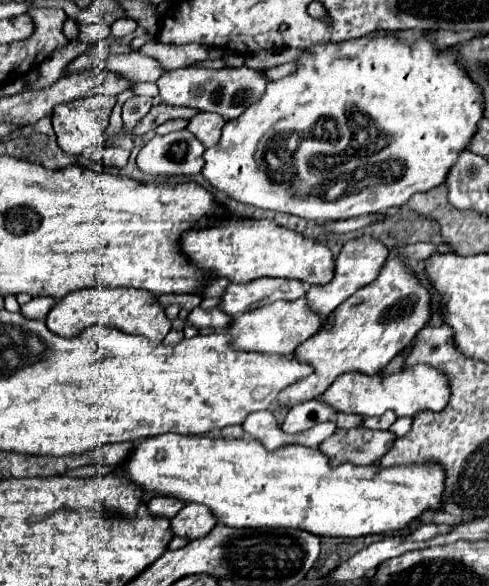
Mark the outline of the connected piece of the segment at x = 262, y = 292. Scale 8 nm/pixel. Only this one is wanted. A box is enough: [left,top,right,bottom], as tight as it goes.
[219,278,305,316]

